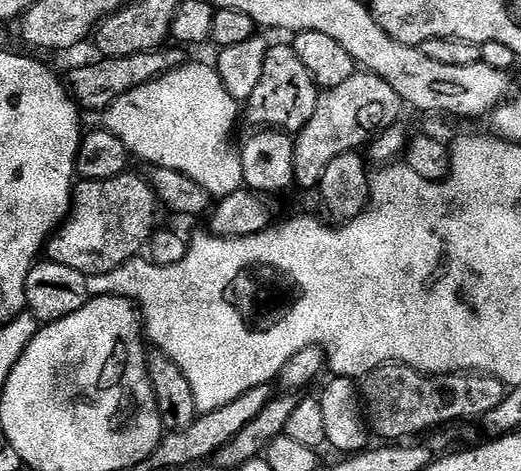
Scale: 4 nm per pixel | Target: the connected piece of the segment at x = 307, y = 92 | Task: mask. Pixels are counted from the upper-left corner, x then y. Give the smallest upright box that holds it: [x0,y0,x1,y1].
[245,43,321,133]

